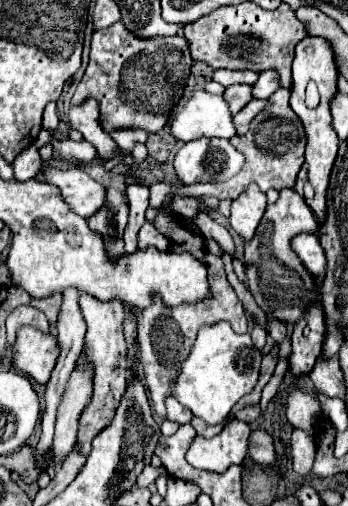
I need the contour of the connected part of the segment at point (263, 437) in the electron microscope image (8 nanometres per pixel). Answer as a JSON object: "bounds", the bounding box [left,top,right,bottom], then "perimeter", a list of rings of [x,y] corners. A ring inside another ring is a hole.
{"bounds":[248,428,276,466],"perimeter":[[[260,428],[252,430],[250,440],[248,440],[248,456],[254,462],[258,462],[260,466],[272,466],[274,464],[274,460],[276,460],[274,442],[264,430],[260,430]]]}

